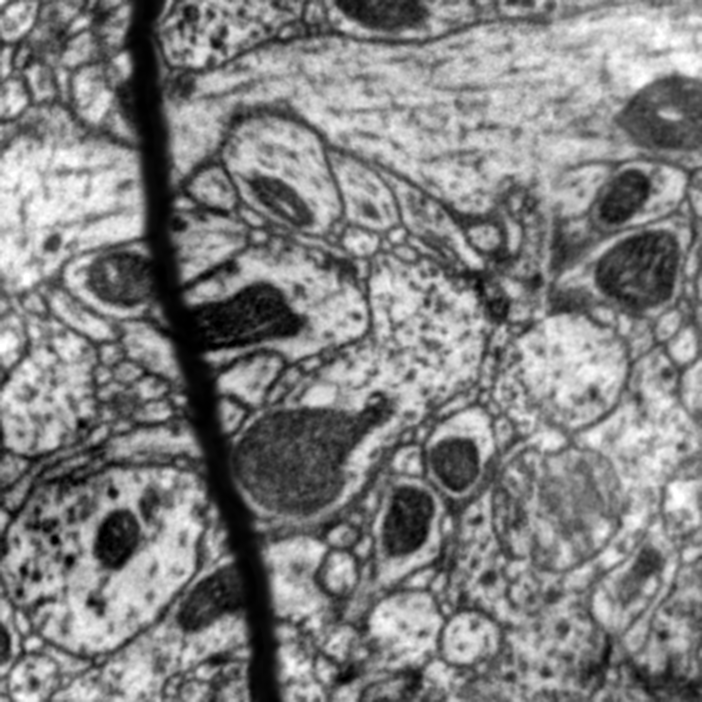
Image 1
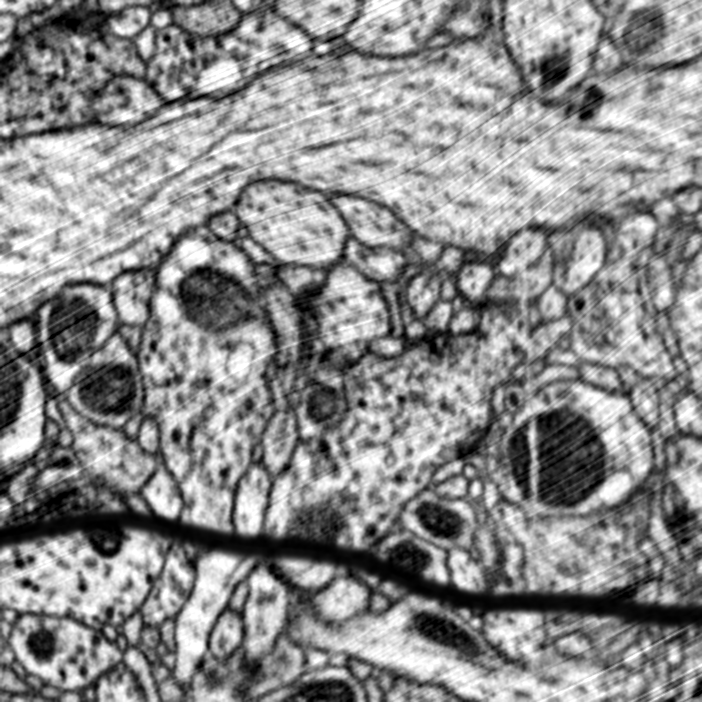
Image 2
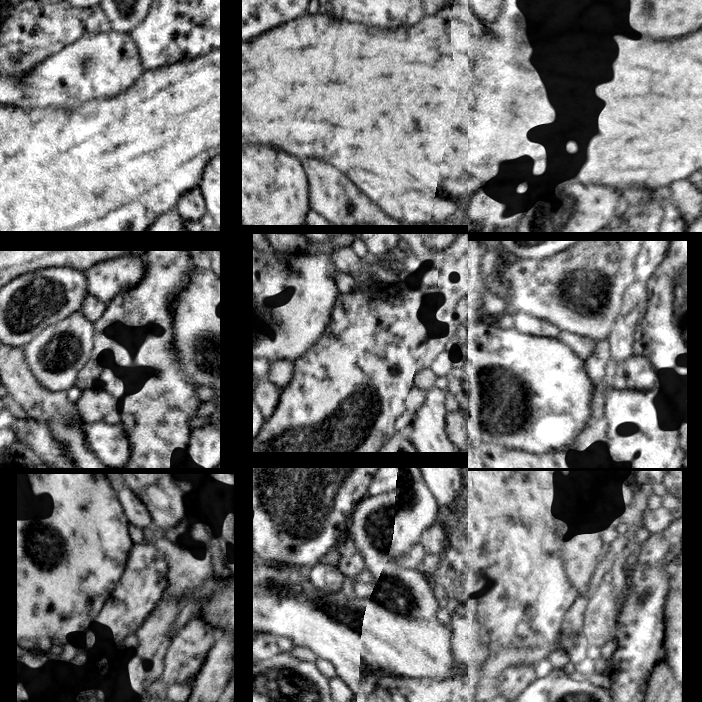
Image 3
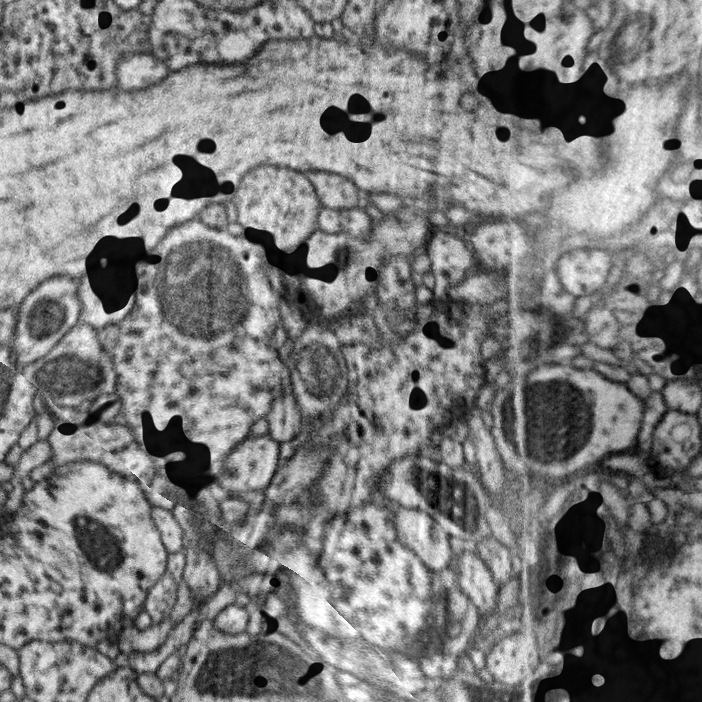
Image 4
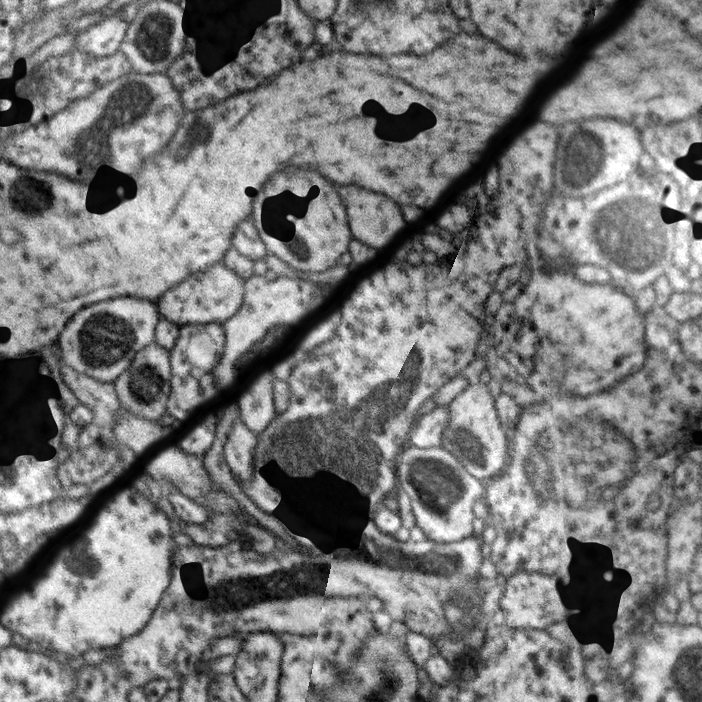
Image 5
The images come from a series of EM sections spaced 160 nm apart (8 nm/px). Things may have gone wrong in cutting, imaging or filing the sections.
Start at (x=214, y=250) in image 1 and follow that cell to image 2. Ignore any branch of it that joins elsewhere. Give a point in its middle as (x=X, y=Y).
(x=131, y=295)

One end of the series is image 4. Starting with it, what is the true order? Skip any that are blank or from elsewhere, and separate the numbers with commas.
4, 2, 3, 5, 1

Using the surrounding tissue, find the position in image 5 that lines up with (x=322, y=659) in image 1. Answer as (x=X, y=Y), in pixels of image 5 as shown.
(x=393, y=629)

